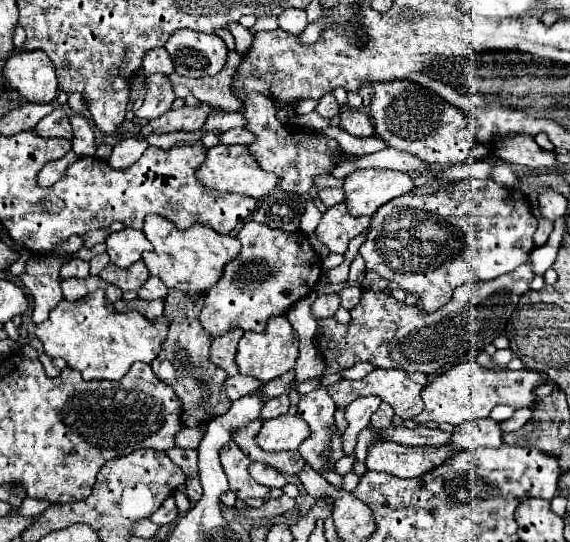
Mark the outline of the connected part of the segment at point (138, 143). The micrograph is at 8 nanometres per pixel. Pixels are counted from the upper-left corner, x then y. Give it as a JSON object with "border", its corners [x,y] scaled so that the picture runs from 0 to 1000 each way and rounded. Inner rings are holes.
{"border":[[[214,255],[214,258],[207,258],[200,266],[196,288],[189,295],[193,310],[204,310],[204,314],[228,310],[242,295],[242,288],[253,280],[253,273],[260,273],[256,258],[242,258],[242,255]]]}

